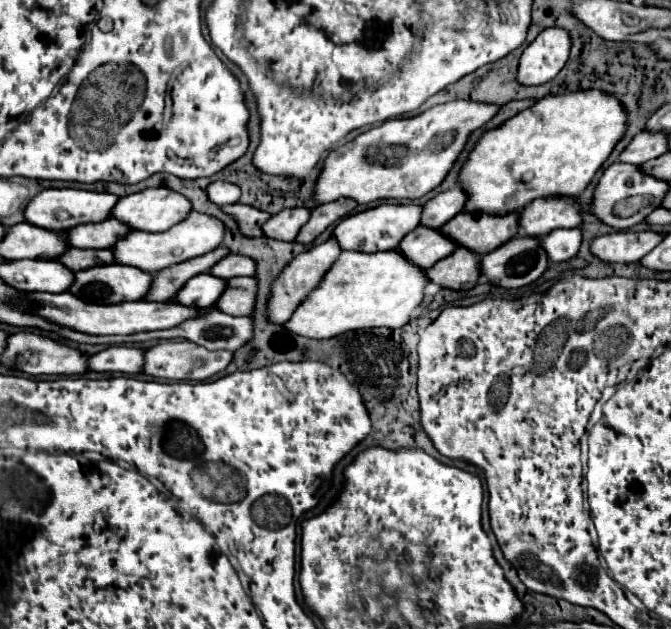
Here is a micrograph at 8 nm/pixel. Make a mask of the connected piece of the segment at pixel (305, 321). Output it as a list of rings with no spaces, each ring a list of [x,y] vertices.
[[[345,250],[337,258],[337,264],[325,274],[325,280],[307,296],[307,300],[293,312],[285,324],[299,336],[329,338],[347,330],[365,328],[401,328],[413,320],[415,310],[425,298],[425,286],[429,284],[427,270],[413,264],[401,250],[385,252],[357,252]]]

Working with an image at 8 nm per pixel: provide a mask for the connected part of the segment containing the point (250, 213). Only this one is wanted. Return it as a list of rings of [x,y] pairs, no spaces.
[[[241,202],[225,206],[223,210],[237,220],[241,232],[245,232],[247,236],[263,236],[263,224],[271,218],[269,212],[261,212],[259,208],[245,206]]]

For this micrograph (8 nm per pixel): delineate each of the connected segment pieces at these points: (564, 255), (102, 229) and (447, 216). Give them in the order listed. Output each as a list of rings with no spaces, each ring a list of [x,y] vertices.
[[[565,228],[543,236],[543,248],[549,252],[551,262],[573,258],[581,248],[581,228]]]
[[[109,218],[97,224],[79,224],[73,230],[67,230],[69,244],[73,248],[113,248],[115,242],[127,236],[131,228],[117,218]]]
[[[453,186],[449,190],[437,194],[435,198],[431,198],[425,204],[421,224],[429,226],[429,228],[441,228],[441,224],[445,224],[445,220],[451,220],[457,212],[461,212],[465,208],[467,198],[469,196],[461,186]]]

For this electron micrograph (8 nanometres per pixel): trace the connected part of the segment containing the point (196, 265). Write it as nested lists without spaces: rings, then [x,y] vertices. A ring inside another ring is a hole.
[[[221,246],[213,252],[207,252],[205,256],[197,256],[193,260],[175,264],[173,268],[165,268],[165,272],[157,272],[153,280],[153,292],[149,292],[147,300],[173,300],[193,276],[209,272],[213,264],[223,260],[227,254],[231,254],[231,250]]]

